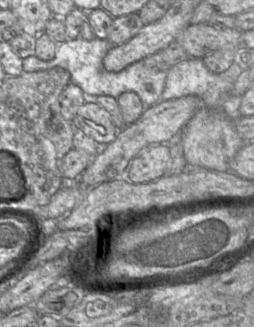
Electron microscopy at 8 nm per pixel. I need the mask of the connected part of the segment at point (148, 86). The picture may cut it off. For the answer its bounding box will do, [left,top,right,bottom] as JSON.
[23,37,167,107]

